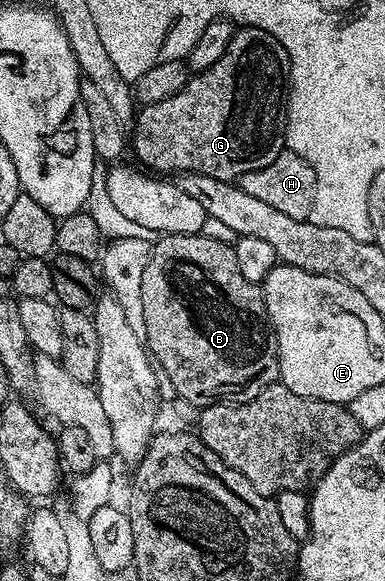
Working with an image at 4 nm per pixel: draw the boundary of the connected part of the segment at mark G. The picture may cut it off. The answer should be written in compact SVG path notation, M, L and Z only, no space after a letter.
M240 27L235 37L230 41L230 45L226 45L226 53L222 53L222 57L218 57L218 61L214 61L214 65L210 65L210 69L193 74L187 85L178 93L174 93L174 97L166 97L166 101L158 101L157 103L145 103L139 108L134 124L136 136L133 134L130 139L131 150L133 152L136 150L137 157L148 166L145 168L152 173L164 173L160 171L198 173L227 183L239 181L246 173L254 173L254 169L266 169L266 165L270 165L270 161L274 161L274 157L278 157L278 153L285 151L284 125L288 121L286 100L289 86L290 64L288 54L286 49L282 49L282 45L276 40L276 36L257 27Z

